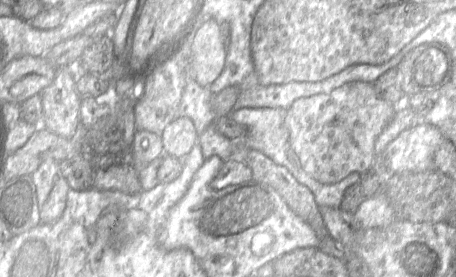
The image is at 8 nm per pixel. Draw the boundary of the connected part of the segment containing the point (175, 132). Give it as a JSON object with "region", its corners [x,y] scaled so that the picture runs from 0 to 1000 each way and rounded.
{"region":[[[406,419],[379,430],[355,473],[360,556],[401,574],[434,509],[434,484],[421,433]]]}

